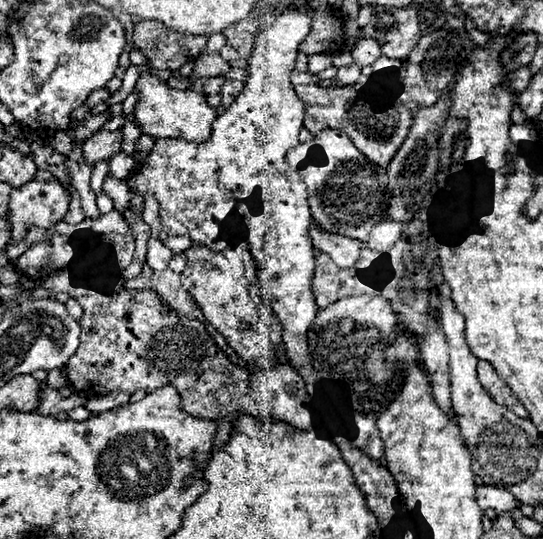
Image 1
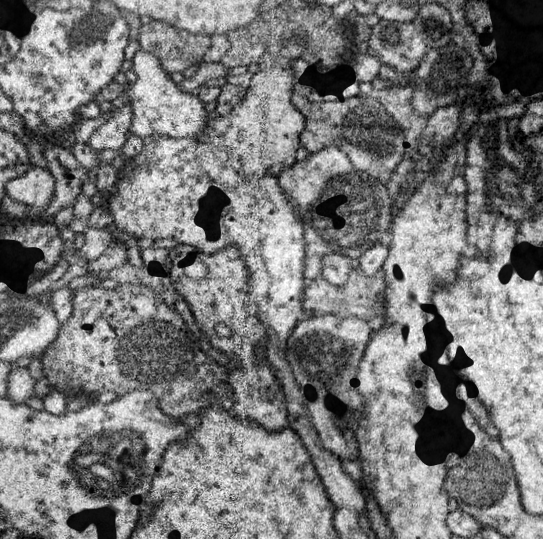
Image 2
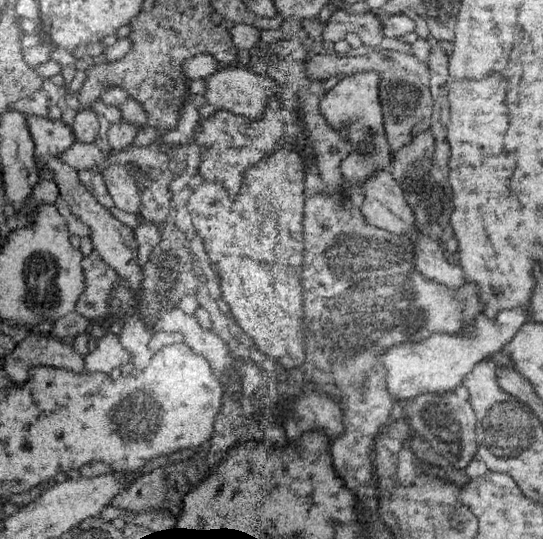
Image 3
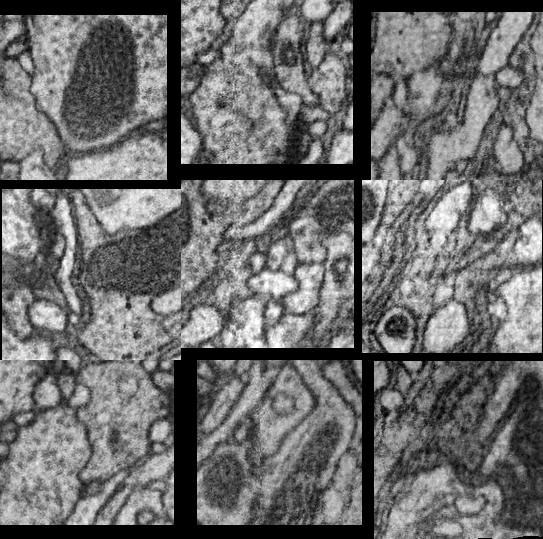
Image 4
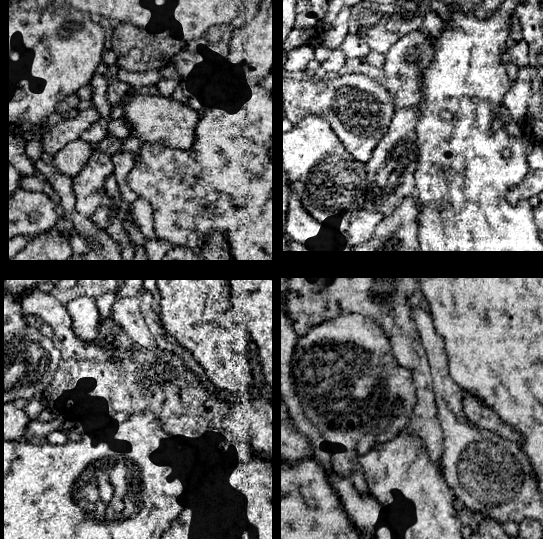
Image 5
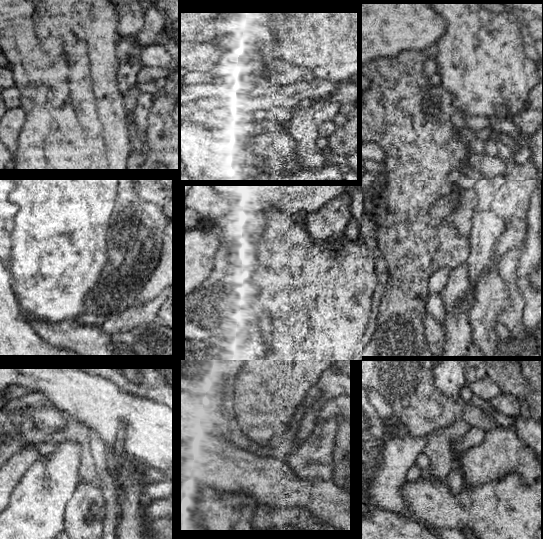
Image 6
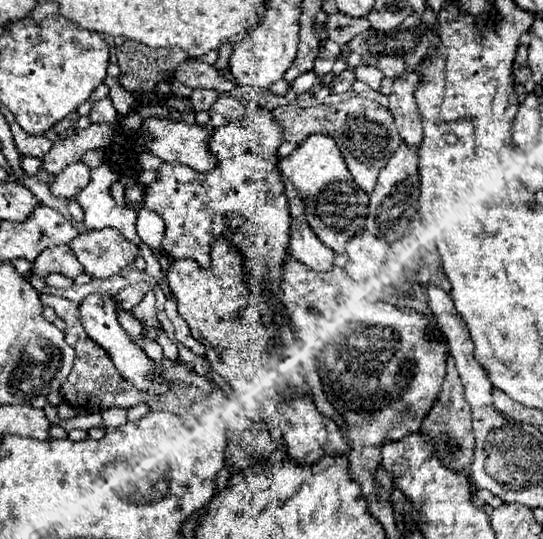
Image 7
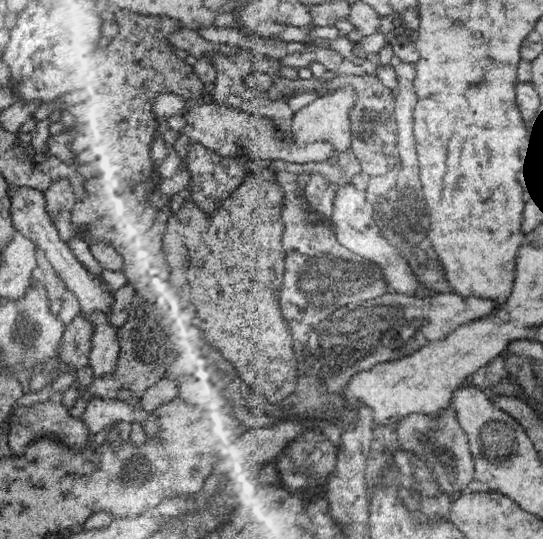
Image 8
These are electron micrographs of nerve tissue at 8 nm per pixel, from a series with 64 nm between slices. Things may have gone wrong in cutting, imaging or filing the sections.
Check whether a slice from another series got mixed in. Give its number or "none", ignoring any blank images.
4

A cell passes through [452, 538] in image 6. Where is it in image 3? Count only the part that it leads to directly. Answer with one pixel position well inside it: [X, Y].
[96, 469]

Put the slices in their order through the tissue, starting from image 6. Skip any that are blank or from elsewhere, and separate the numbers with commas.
6, 8, 3, 7, 5, 1, 2

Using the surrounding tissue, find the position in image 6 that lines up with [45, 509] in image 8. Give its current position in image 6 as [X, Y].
[510, 531]

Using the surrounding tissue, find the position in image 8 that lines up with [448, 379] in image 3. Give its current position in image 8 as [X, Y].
[435, 396]

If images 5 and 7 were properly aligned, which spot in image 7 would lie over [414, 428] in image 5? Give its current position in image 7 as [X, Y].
[439, 413]

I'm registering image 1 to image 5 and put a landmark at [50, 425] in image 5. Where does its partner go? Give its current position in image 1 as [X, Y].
[74, 401]

